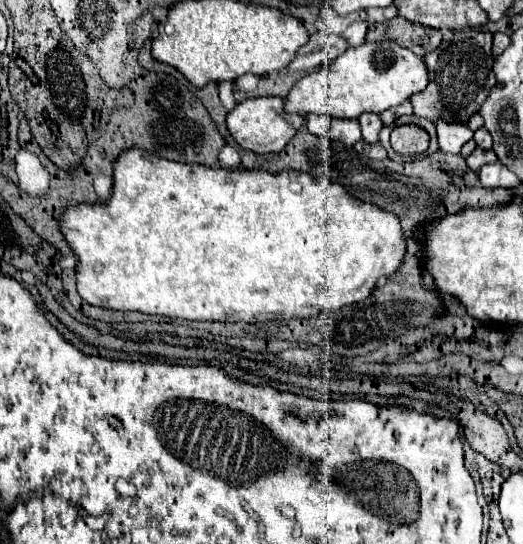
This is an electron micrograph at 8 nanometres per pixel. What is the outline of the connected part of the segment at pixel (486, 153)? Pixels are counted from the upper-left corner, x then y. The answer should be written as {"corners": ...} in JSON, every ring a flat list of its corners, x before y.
{"corners":[[476,148,476,150,466,158,466,162,468,162,468,166,476,172,476,170,480,170,484,164,494,164,494,162,498,162,498,158,496,158,494,150]]}

